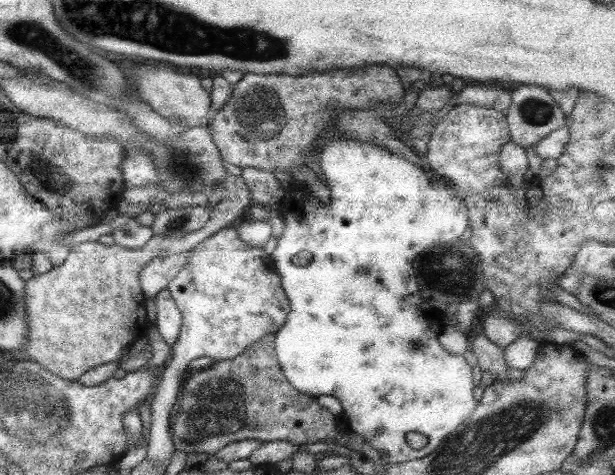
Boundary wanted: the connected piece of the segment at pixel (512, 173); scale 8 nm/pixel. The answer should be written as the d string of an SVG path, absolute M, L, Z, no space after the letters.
M512 141L503 145L500 150L499 166L507 177L507 183L514 187L527 185L523 178L528 169L526 148Z

